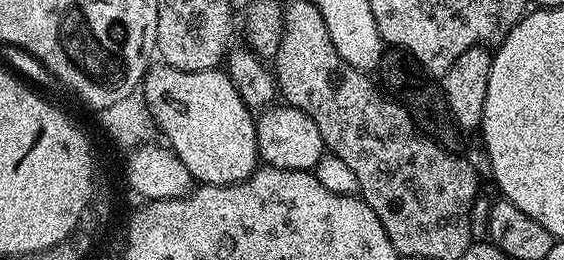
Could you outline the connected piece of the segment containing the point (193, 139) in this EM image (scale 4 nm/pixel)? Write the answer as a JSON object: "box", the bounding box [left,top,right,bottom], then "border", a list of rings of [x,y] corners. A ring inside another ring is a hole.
{"box":[143,64,258,186],"border":[[[157,64],[145,75],[143,95],[149,117],[156,129],[165,133],[164,141],[168,148],[187,166],[198,183],[206,186],[230,186],[251,177],[253,171],[258,169],[257,124],[254,115],[249,115],[252,114],[250,107],[245,105],[239,96],[237,85],[229,79],[224,69],[177,71],[171,66]]]}

